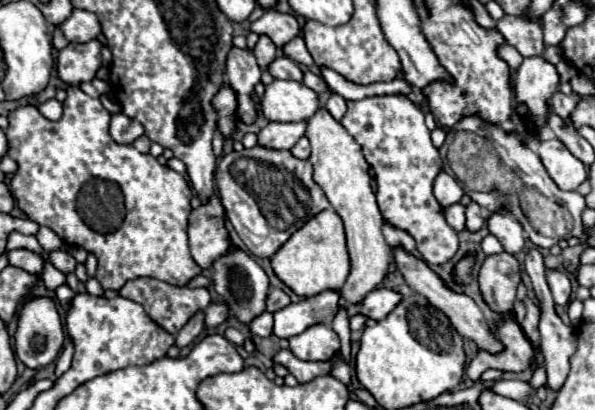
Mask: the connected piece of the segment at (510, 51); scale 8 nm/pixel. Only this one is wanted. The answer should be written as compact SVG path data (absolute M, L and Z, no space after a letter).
M504 44L504 46L498 46L498 58L502 58L508 64L508 68L510 68L510 88L514 90L514 74L518 70L518 66L522 64L522 56L518 54L518 50L514 46Z

